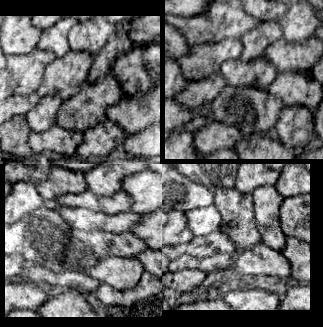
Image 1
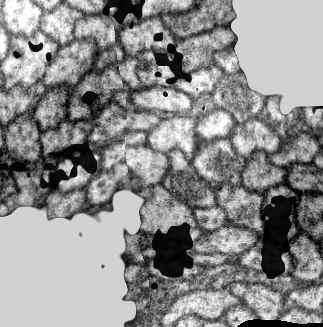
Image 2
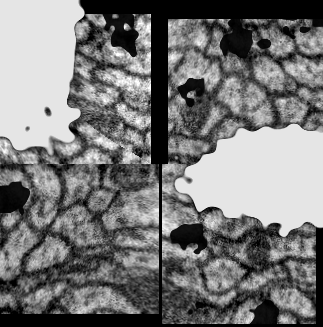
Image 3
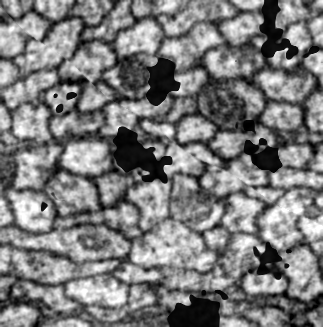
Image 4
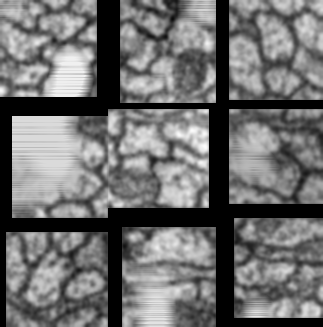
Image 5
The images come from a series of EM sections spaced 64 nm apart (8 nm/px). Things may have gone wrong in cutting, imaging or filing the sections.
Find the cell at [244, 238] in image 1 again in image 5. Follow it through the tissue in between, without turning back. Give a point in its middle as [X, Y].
[103, 207]

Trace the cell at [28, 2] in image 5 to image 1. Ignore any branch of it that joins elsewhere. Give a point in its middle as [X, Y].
[300, 23]

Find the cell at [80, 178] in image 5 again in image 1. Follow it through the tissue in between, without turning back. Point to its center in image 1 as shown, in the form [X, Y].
[249, 175]

